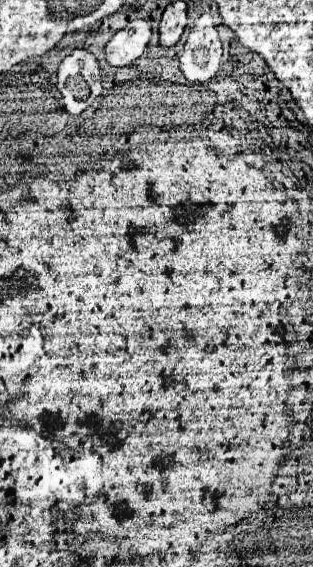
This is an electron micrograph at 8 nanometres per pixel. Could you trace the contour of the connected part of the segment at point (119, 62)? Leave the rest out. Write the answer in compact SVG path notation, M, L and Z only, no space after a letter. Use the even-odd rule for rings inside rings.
M143 19L131 21L125 29L117 31L105 45L105 59L113 67L131 65L139 59L151 39L151 27Z

